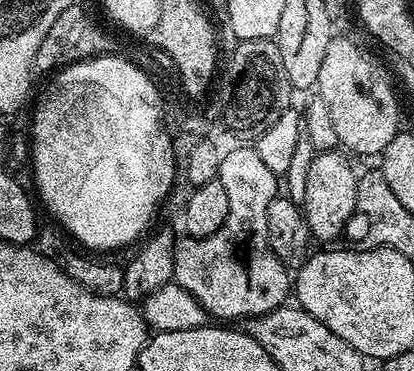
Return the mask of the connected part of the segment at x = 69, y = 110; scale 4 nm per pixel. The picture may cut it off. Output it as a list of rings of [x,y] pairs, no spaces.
[[[113,53],[88,63],[75,61],[64,66],[47,87],[29,136],[34,186],[43,194],[47,207],[87,247],[122,248],[136,241],[146,229],[175,183],[176,153],[168,128],[159,124],[157,84],[142,66],[136,70],[116,62]]]

